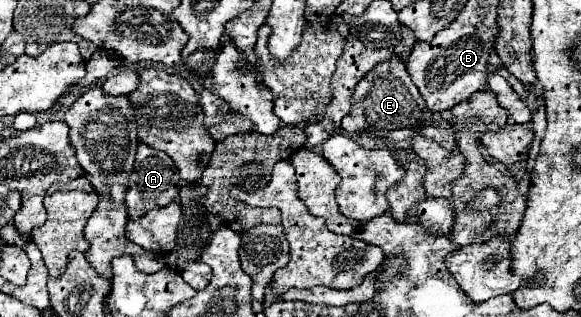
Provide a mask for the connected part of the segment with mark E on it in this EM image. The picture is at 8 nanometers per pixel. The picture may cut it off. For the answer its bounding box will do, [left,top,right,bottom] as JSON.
[341,57,435,141]

